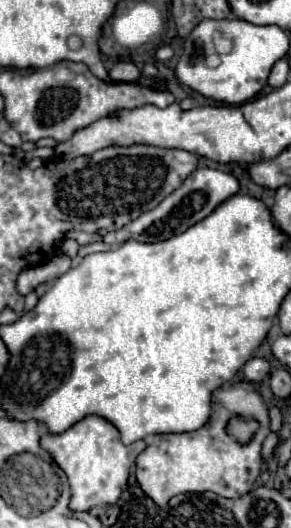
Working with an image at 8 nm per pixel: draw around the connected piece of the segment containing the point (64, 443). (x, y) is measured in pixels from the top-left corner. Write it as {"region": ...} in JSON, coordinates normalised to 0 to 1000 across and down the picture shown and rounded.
{"region":[[[296,788],[275,799],[261,799],[247,811],[234,811],[220,822],[151,822],[137,830],[137,845],[172,856],[179,871],[220,890],[247,943],[241,943],[241,966],[247,970],[302,970],[330,958],[371,958],[399,955],[412,936],[440,920],[447,886],[467,871],[467,864],[502,848],[488,833],[426,845],[412,837],[405,814],[344,788]]]}

